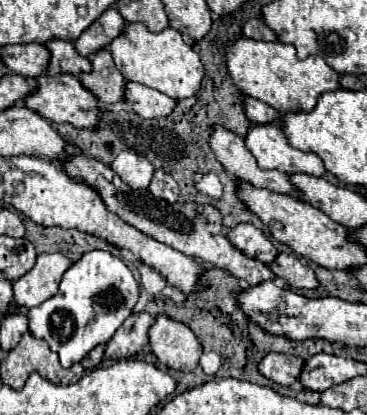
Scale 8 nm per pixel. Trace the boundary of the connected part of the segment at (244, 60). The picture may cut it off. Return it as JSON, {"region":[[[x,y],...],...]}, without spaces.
{"region":[[[240,38],[226,46],[226,60],[234,84],[246,96],[252,96],[284,114],[310,112],[324,92],[340,90],[340,74],[330,68],[322,56],[308,56],[300,60],[296,56],[296,48],[290,44]]]}

